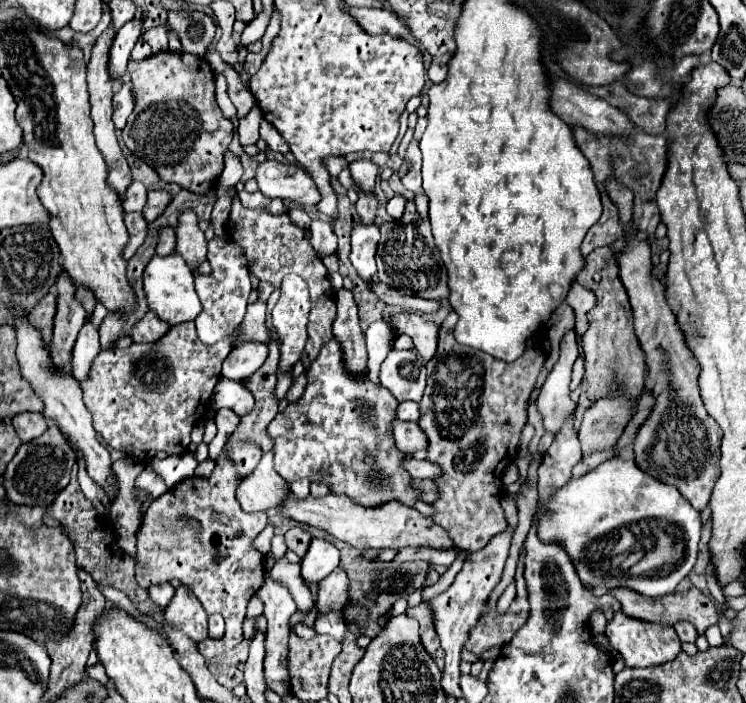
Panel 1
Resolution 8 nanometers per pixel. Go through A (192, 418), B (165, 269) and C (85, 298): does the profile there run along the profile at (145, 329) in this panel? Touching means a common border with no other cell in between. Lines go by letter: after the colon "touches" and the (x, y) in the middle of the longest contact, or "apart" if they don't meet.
A: touches (153, 341)
B: touches (159, 317)
C: apart

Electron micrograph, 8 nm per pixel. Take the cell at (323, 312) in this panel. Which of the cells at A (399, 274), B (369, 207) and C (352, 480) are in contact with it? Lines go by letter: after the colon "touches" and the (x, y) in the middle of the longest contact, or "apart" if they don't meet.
A: apart
B: apart
C: touches (322, 346)

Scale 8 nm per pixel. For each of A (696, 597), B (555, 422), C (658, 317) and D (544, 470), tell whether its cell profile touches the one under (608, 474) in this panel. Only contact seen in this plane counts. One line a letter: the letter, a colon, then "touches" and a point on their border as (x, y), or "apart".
A: touches (638, 592)
B: apart
C: touches (665, 484)
D: touches (558, 488)

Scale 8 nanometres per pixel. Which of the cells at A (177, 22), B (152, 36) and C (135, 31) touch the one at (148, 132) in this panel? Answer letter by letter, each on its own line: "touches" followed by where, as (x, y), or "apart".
A: touches (193, 54)
B: touches (160, 50)
C: touches (127, 65)

